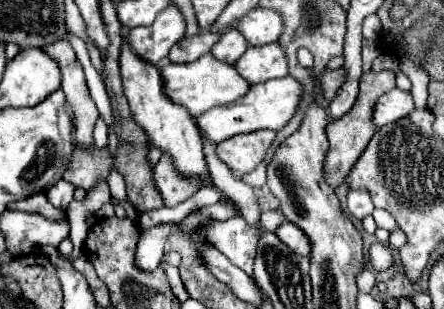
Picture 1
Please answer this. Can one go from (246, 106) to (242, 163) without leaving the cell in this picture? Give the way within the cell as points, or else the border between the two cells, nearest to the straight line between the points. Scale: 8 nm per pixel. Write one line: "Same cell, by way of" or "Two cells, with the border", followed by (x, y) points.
Two cells, with the border (215, 144), (226, 141), (229, 137), (252, 133), (253, 131), (273, 130), (276, 132)

